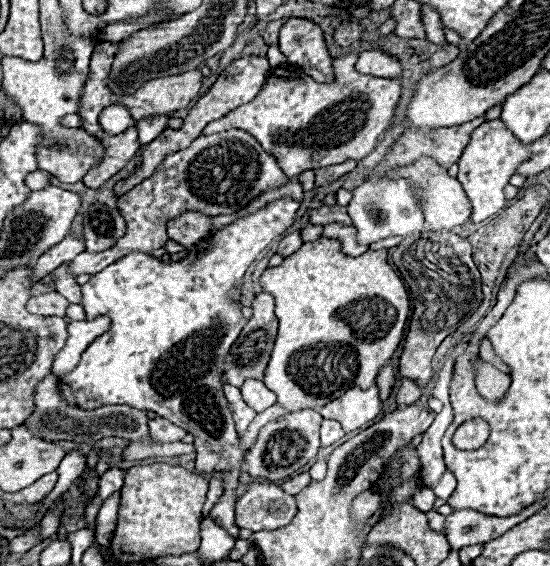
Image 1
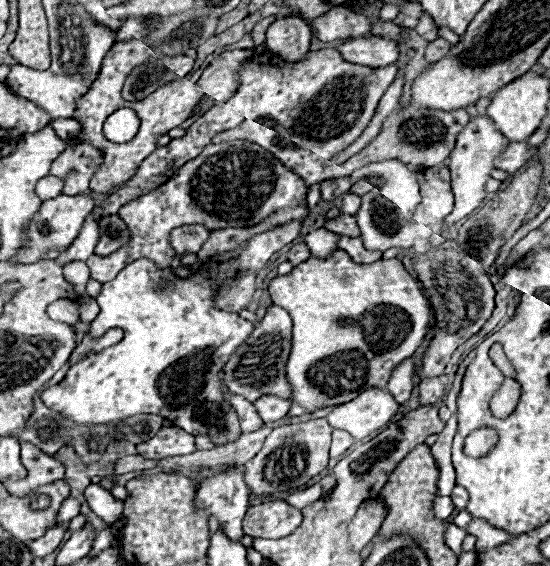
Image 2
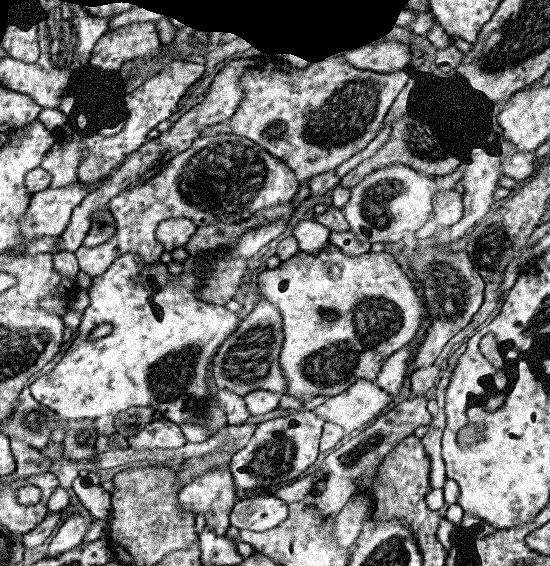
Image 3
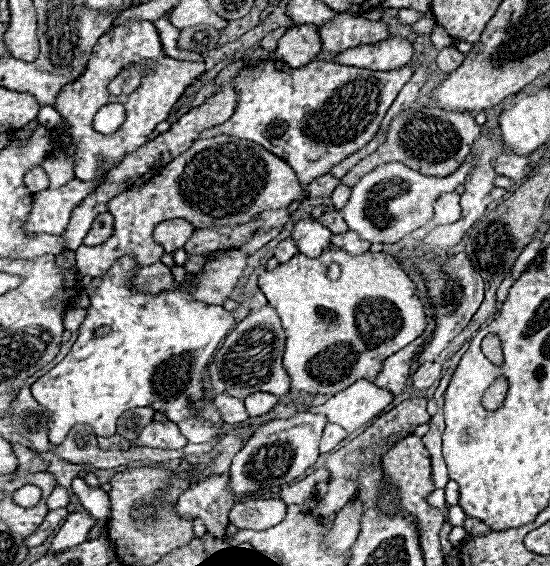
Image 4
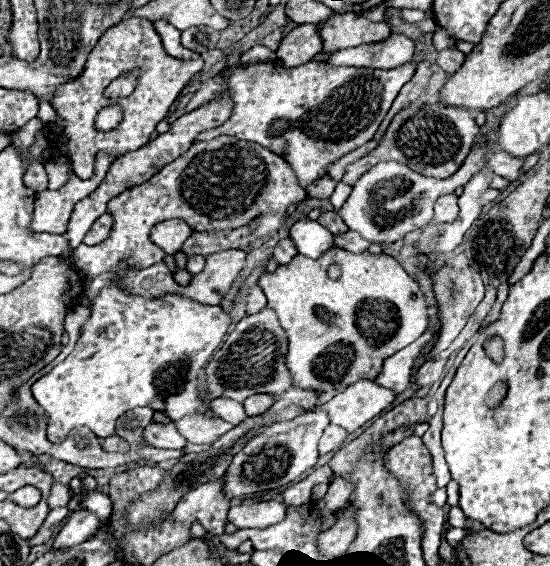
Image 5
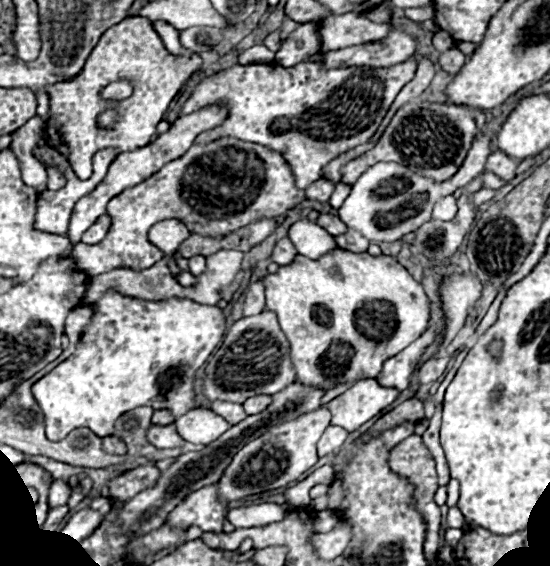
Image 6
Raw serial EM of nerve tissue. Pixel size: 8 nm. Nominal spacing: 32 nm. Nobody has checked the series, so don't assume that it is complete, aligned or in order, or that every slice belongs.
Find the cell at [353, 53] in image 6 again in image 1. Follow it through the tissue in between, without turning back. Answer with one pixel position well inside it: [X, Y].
[374, 63]

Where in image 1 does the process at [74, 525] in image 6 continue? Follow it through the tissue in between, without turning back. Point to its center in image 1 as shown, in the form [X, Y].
[59, 552]

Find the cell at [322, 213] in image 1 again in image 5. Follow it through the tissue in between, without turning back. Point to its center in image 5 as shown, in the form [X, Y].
[332, 221]

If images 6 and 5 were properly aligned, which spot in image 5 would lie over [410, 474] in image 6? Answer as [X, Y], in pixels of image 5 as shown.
[410, 474]

